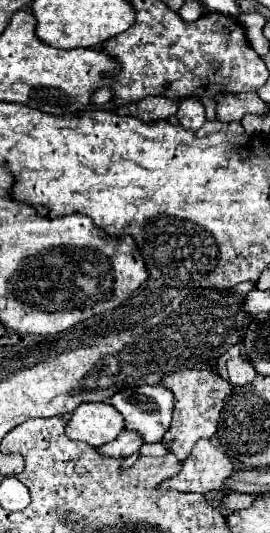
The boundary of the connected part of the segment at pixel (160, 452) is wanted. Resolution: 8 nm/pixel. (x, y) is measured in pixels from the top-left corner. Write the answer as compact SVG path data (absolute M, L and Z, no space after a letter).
M154 442L154 444L144 444L142 448L140 448L140 454L142 456L164 456L168 450L166 450L166 446L162 444L162 442Z

